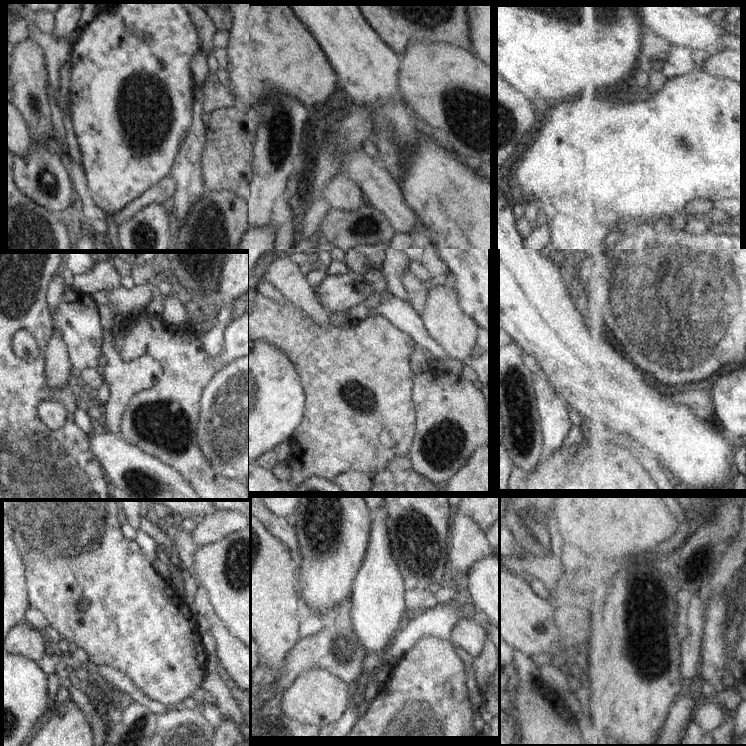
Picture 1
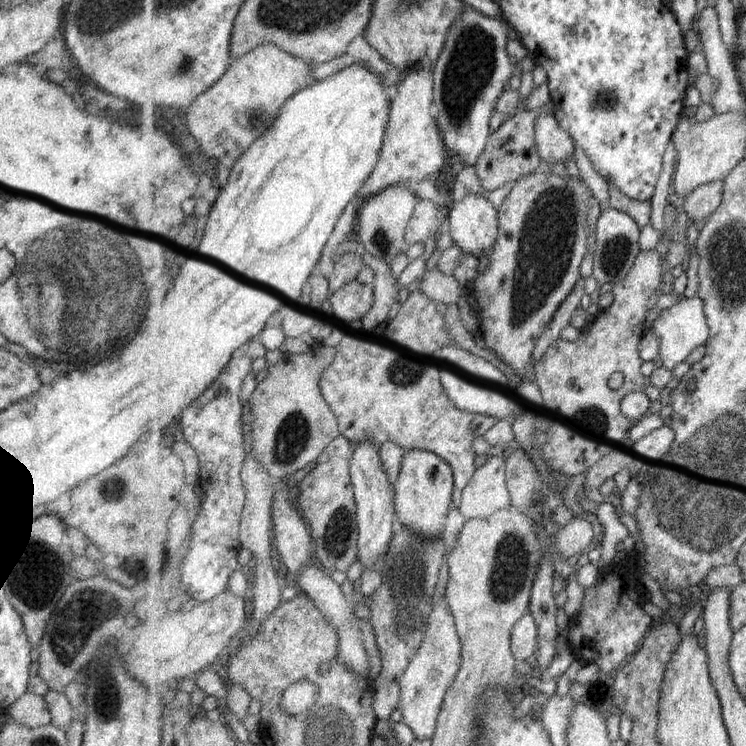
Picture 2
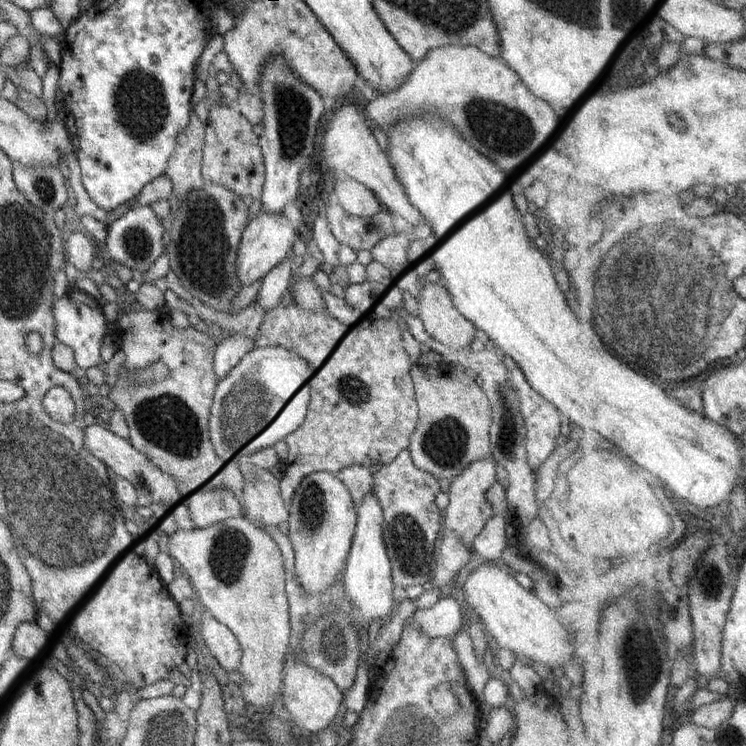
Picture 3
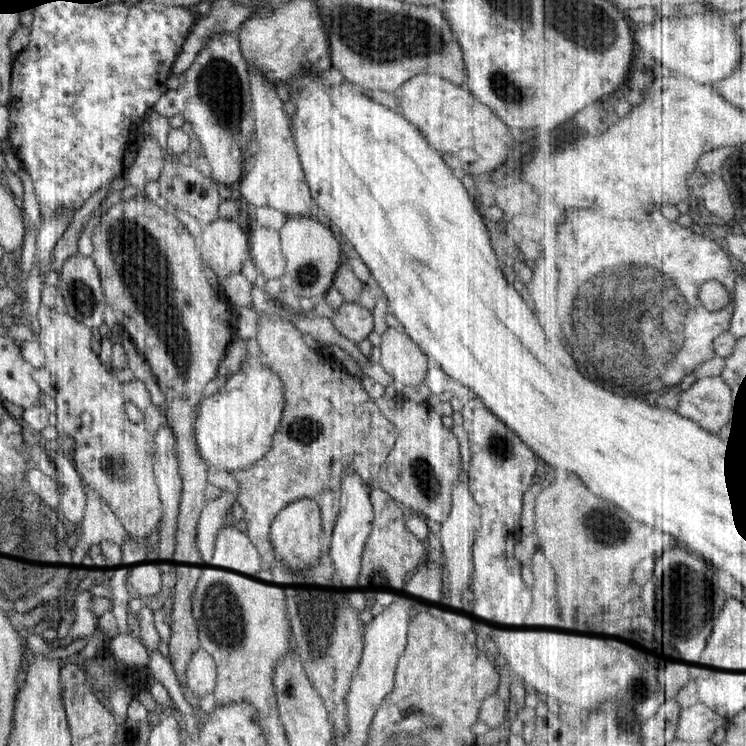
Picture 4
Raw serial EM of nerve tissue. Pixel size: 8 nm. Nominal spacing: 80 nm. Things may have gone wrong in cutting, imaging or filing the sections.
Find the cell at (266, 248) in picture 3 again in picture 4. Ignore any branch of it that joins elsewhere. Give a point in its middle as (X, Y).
(225, 249)

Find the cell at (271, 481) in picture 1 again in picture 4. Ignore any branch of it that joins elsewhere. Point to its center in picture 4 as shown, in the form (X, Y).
(234, 555)

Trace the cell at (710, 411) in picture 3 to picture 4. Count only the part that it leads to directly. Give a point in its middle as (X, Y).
(710, 402)

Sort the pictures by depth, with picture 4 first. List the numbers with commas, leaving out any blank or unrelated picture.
4, 2, 3, 1

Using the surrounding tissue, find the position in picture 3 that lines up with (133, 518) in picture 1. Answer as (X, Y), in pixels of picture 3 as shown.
(138, 522)

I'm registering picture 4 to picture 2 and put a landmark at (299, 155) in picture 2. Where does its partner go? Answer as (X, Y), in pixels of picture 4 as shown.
(393, 181)

